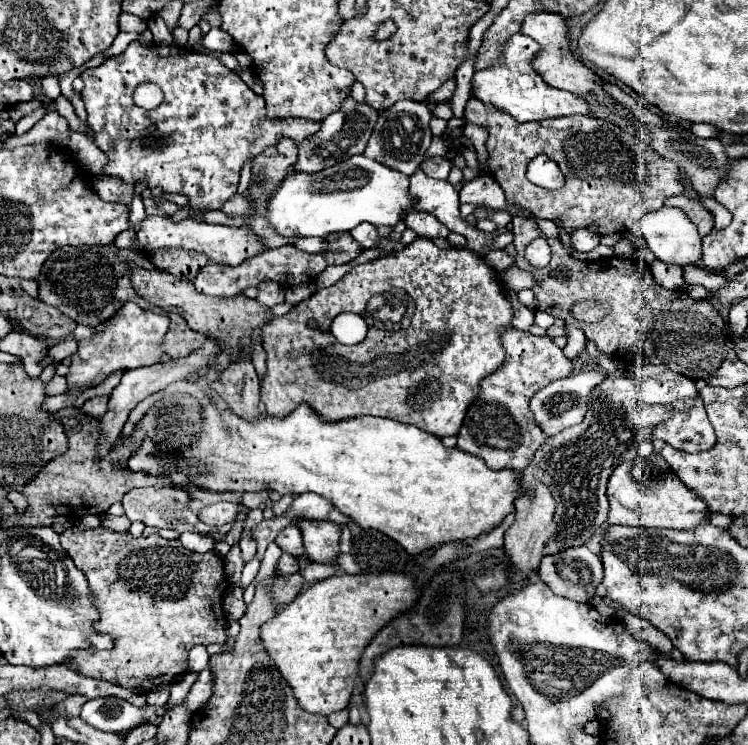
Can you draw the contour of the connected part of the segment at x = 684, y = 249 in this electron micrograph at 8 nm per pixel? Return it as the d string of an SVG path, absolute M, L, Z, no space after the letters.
M662 206L656 212L644 214L636 224L636 234L640 238L644 238L648 242L650 252L666 264L674 264L674 266L694 264L694 266L698 266L702 260L702 238L698 234L696 226L690 222L690 218L680 208Z

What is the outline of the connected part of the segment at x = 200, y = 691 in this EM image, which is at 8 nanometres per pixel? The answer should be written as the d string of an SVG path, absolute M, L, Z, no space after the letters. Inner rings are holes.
M202 670L198 676L198 682L192 686L192 690L188 692L188 696L182 702L190 712L200 710L210 700L210 682L212 682L212 672Z

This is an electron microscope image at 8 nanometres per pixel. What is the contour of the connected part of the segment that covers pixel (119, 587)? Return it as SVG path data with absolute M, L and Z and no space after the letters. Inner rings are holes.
M72 528L72 530L66 530L60 536L60 542L62 542L62 548L68 552L68 556L76 560L76 566L84 572L84 576L88 580L88 586L94 592L94 598L96 598L96 604L98 604L98 610L100 610L100 620L98 620L98 624L94 624L94 628L98 628L100 634L108 634L108 636L114 638L114 648L112 650L102 650L102 652L94 652L94 654L92 652L76 652L74 660L68 664L76 672L80 672L84 676L90 676L90 678L98 678L98 680L118 684L122 688L142 688L142 690L150 692L152 688L158 686L158 678L178 678L188 670L188 652L194 646L198 646L198 644L202 644L202 646L220 644L222 646L222 644L228 642L228 636L226 636L228 618L226 618L224 608L222 608L222 600L228 594L228 580L226 580L226 574L224 574L224 560L216 552L198 554L198 552L186 550L180 544L180 540L166 540L160 534L152 534L148 538L144 538L144 536L132 538L130 532L114 532L114 530L108 530L108 528L96 528L96 530Z

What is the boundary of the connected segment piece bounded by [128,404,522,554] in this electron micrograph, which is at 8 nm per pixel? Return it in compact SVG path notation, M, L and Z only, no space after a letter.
M206 404L204 408L204 430L202 434L198 436L198 440L194 440L192 448L188 448L186 452L180 452L180 454L174 454L174 456L158 456L150 450L150 442L146 440L142 444L142 448L128 460L128 468L132 472L146 472L150 476L166 476L176 484L176 486L198 486L198 488L206 488L206 490L212 490L212 492L262 492L262 490L276 490L280 494L302 494L302 492L314 492L314 494L320 494L324 498L328 498L330 502L334 502L336 508L340 508L340 512L344 512L346 516L350 516L354 522L358 522L362 528L372 528L372 530L380 530L384 532L386 536L394 538L400 546L404 546L404 550L408 554L420 554L424 550L430 550L430 548L438 548L446 542L456 542L456 540L468 540L468 538L478 538L482 534L488 534L492 532L494 528L498 528L504 518L508 514L514 512L514 500L520 496L522 492L522 480L520 480L520 472L512 470L512 468L502 468L502 470L492 470L486 466L486 462L478 456L472 456L472 454L464 454L460 452L458 448L448 448L442 444L442 440L438 436L432 436L432 434L426 434L424 430L416 428L416 426L406 426L402 422L396 422L396 420L388 420L388 418L376 418L376 416L360 416L360 418L354 418L354 420L344 420L344 422L338 422L338 424L326 424L322 418L318 418L318 414L312 412L310 406L306 404L300 404L290 416L286 418L272 418L268 414L262 414L258 420L254 422L246 422L238 416L234 416L232 412L218 412L214 404Z

